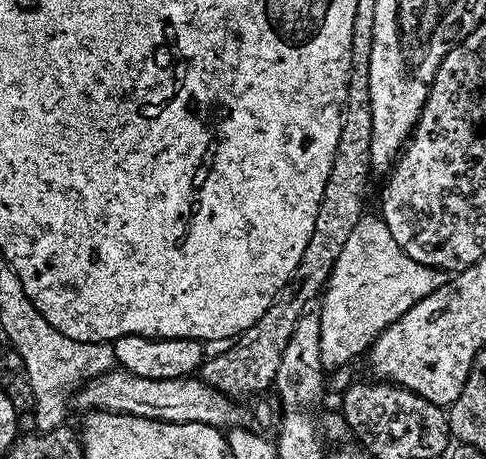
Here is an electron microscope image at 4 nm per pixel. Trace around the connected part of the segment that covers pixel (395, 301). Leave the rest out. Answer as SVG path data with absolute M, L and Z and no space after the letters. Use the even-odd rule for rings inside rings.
M372 212L366 213L351 228L351 236L347 236L347 244L343 244L343 252L339 252L339 260L335 260L335 268L329 277L323 293L319 298L321 316L321 364L322 367L345 366L352 358L366 353L373 341L403 312L415 308L423 296L431 296L435 288L439 288L447 280L446 271L437 270L434 266L419 264L419 260L411 260L399 244L395 244L395 236L387 228L384 217Z

